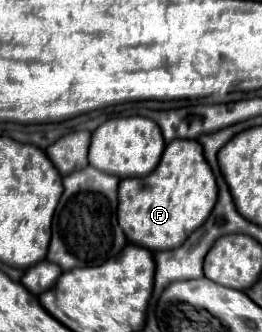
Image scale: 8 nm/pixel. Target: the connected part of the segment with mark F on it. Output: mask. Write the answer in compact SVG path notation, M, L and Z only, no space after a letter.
M176 140L166 146L162 160L152 174L144 176L144 178L124 178L120 182L118 200L120 200L118 202L118 220L120 220L120 226L124 228L128 242L146 246L152 252L160 252L160 250L172 250L176 246L182 246L184 240L208 220L208 216L212 214L216 200L218 200L218 184L216 184L210 164L204 160L200 142Z

